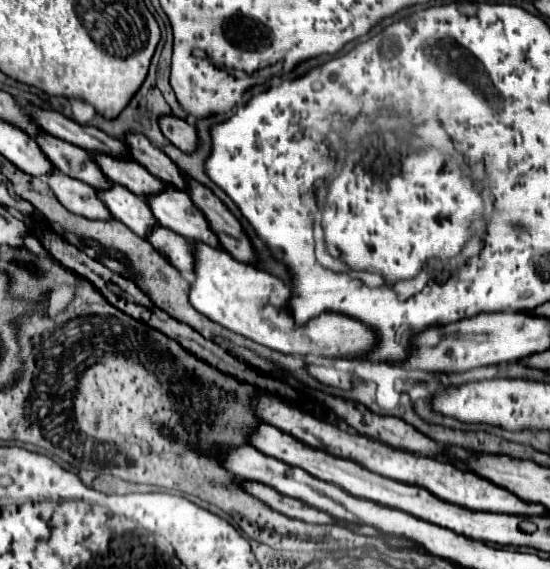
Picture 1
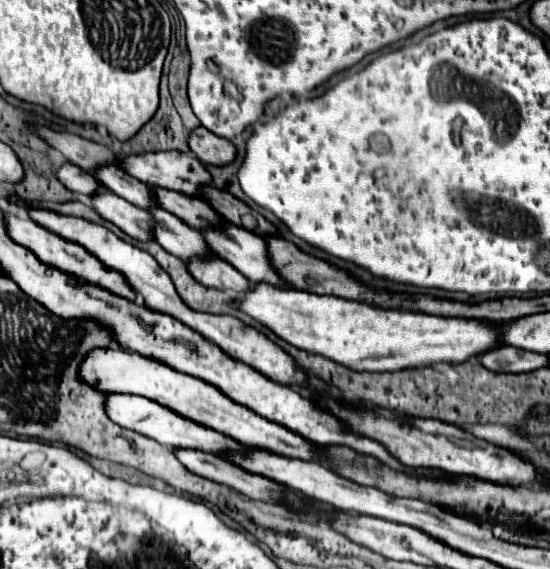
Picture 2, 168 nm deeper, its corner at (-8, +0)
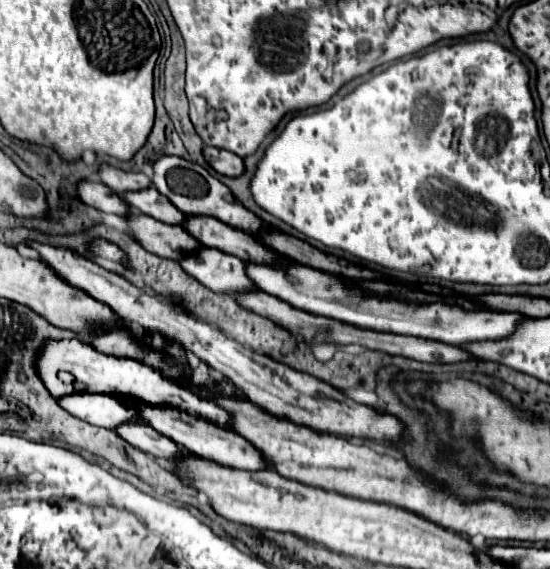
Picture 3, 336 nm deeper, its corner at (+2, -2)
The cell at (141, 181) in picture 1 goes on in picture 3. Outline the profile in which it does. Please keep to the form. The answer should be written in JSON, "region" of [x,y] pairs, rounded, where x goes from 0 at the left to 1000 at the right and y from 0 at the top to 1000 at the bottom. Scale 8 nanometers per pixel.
{"region":[[[340,378],[329,399],[365,431],[420,445],[435,455],[467,455],[467,462],[475,462],[475,455],[489,455],[489,448],[496,448],[496,441],[482,441],[482,434],[475,434],[475,427],[467,427],[460,413],[416,399],[398,385],[384,385],[373,378]]]}

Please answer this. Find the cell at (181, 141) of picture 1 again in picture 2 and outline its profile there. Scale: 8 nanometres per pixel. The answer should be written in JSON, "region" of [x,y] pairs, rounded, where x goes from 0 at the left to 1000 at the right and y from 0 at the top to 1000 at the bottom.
{"region":[[[358,223],[344,237],[344,258],[369,286],[380,290],[416,290],[431,276],[431,262],[416,244],[402,244],[373,223]]]}

